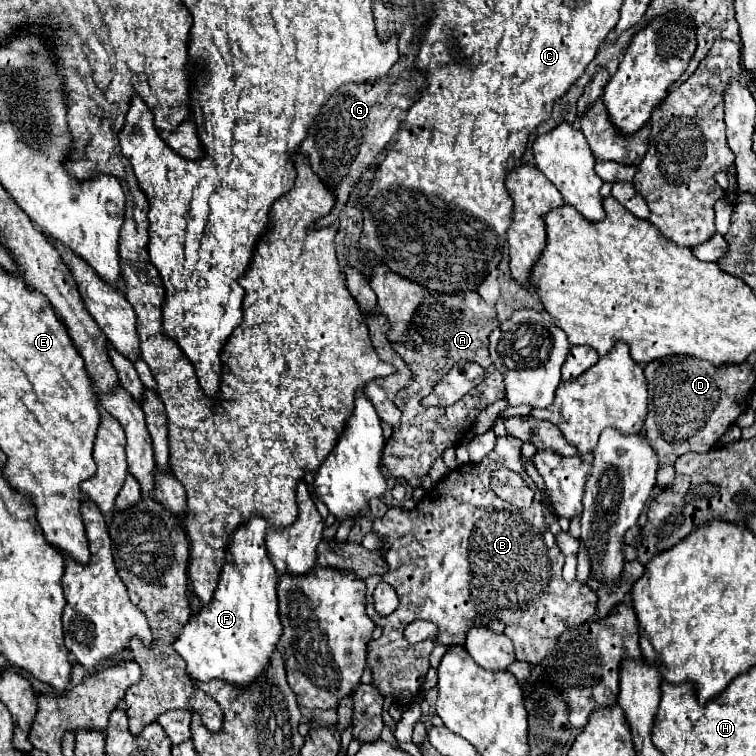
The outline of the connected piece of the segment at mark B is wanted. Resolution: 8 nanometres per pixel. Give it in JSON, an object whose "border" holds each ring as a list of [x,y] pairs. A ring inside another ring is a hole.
{"border":[[[512,436],[498,438],[494,450],[478,464],[464,464],[456,470],[452,470],[444,480],[436,482],[434,488],[430,488],[424,498],[416,504],[412,510],[404,508],[390,508],[382,518],[374,520],[374,534],[382,540],[384,548],[380,554],[390,564],[390,572],[384,576],[368,576],[366,582],[366,612],[368,616],[382,626],[382,636],[376,640],[370,640],[368,644],[368,664],[372,670],[372,686],[380,690],[380,694],[392,696],[392,702],[406,708],[412,702],[420,700],[422,684],[426,678],[426,672],[430,668],[430,652],[434,648],[434,640],[424,640],[420,644],[410,644],[404,638],[404,628],[414,620],[430,620],[440,628],[438,642],[442,644],[464,644],[466,632],[474,626],[486,626],[494,614],[502,612],[502,622],[506,624],[504,634],[514,642],[516,648],[516,660],[524,660],[534,664],[540,664],[542,658],[546,658],[558,638],[568,632],[570,628],[580,626],[582,622],[590,620],[596,612],[596,592],[592,592],[586,584],[572,582],[568,584],[562,578],[562,566],[564,566],[564,554],[560,552],[554,534],[550,532],[544,510],[540,502],[540,490],[532,482],[532,478],[524,470],[522,462],[522,440]],[[496,468],[510,468],[516,470],[526,484],[534,490],[536,502],[528,510],[518,510],[512,504],[506,504],[502,498],[494,496],[494,490],[490,488],[490,472]],[[378,582],[388,582],[398,598],[400,604],[390,616],[380,616],[374,610],[374,588]]]}

